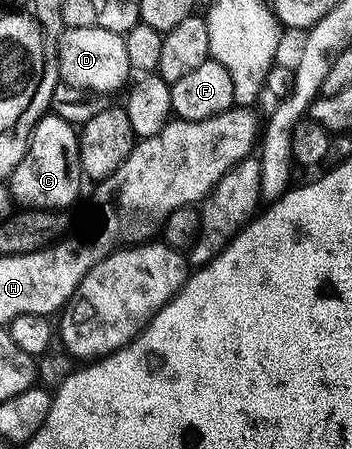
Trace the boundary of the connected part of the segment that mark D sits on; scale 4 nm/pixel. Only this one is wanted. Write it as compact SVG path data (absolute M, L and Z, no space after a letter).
M104 27L63 28L58 39L58 75L61 84L86 89L89 93L109 95L113 89L125 86L131 80L132 70L123 34L104 31Z

